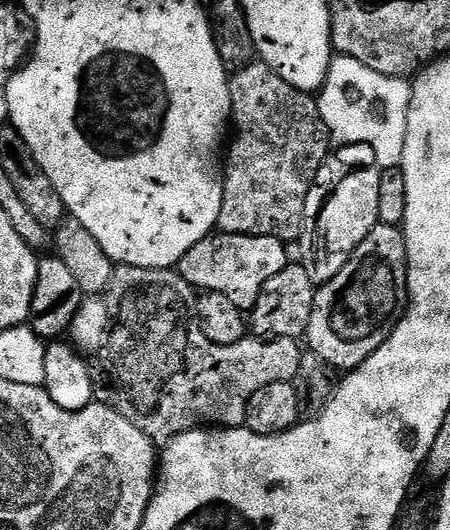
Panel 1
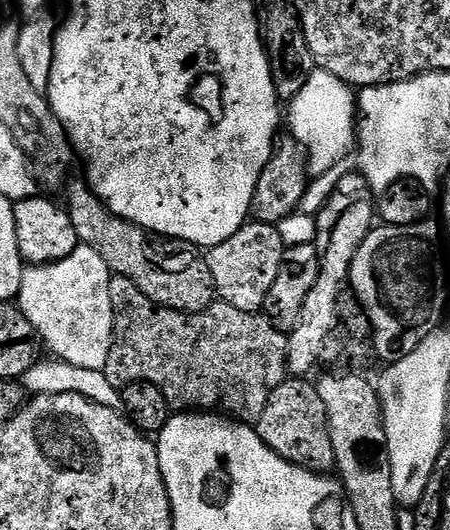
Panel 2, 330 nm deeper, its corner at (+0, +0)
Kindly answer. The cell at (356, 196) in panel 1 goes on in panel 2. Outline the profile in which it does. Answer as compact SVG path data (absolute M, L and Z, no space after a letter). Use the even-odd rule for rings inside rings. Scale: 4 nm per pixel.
M356 200L336 220L332 233L328 236L328 245L323 245L320 257L320 273L318 282L314 282L314 290L310 290L310 298L306 298L306 306L302 306L300 323L291 329L288 336L288 371L293 377L304 378L316 368L328 339L338 328L338 302L345 295L346 285L352 274L354 256L368 235L372 233L378 220L378 212L368 200Z

